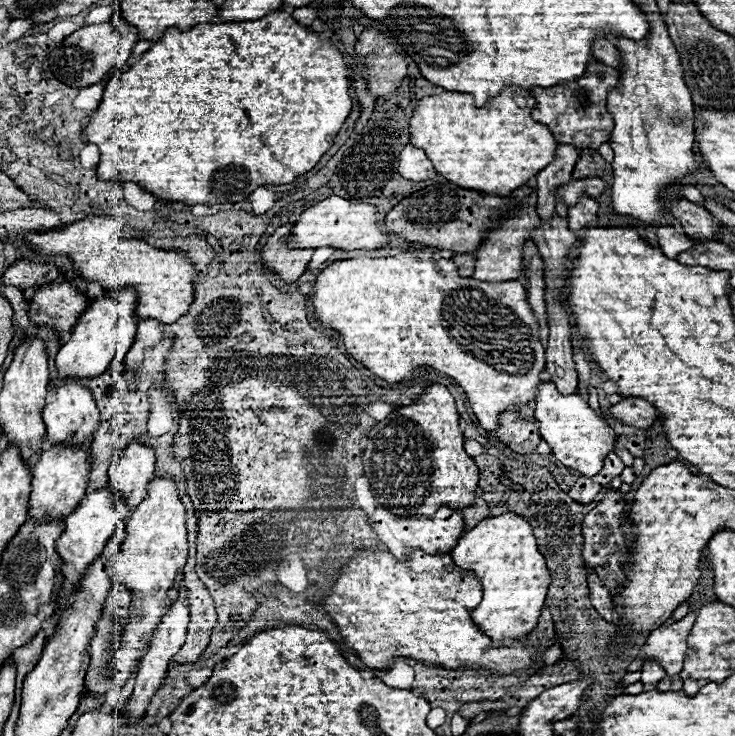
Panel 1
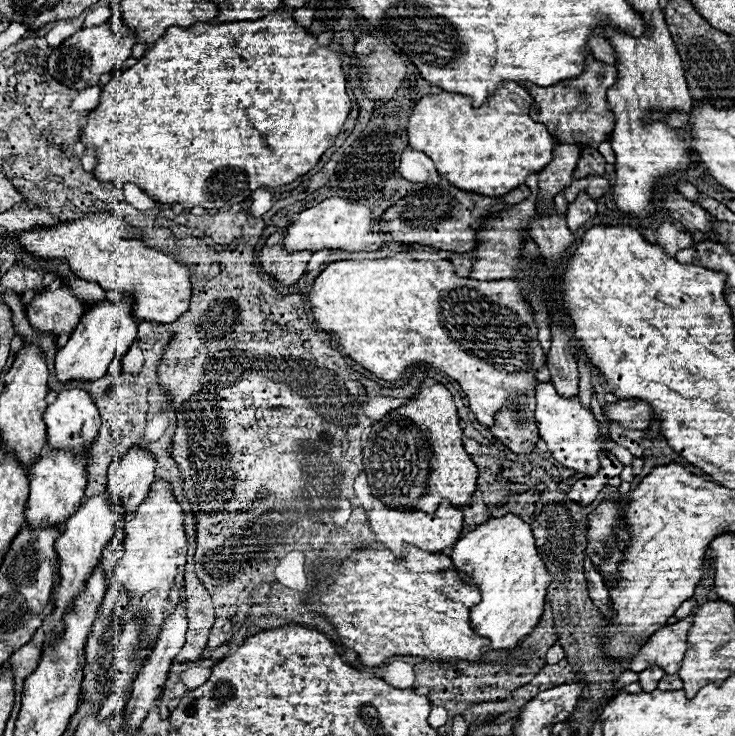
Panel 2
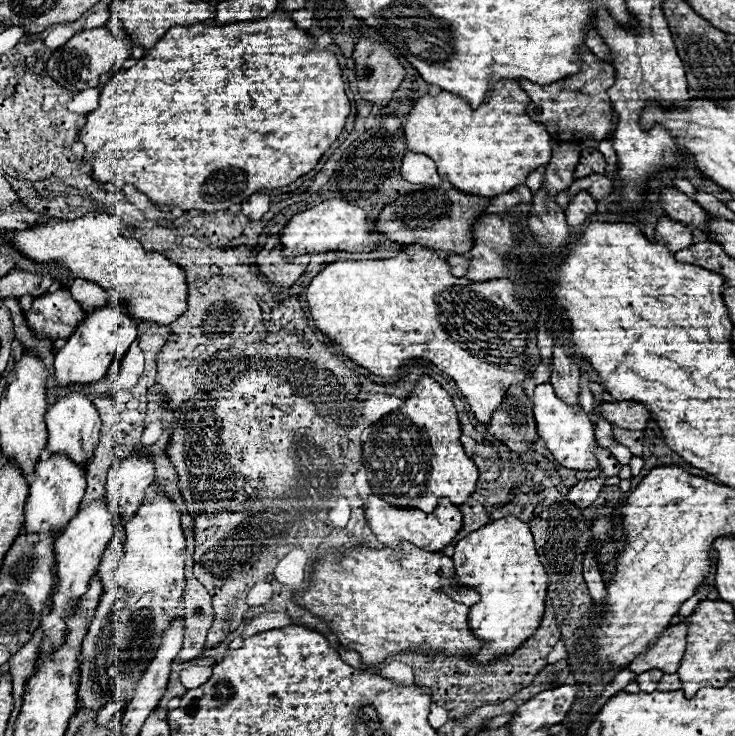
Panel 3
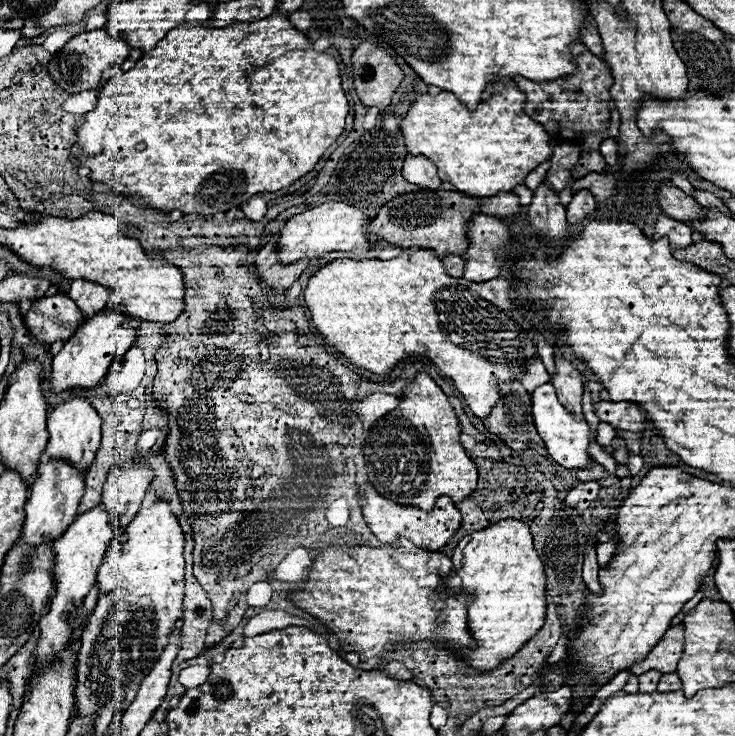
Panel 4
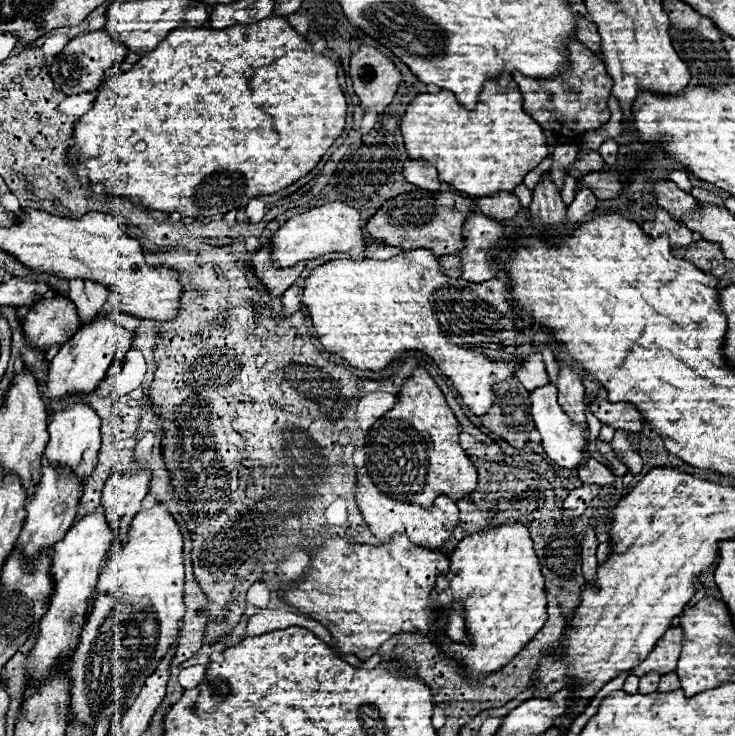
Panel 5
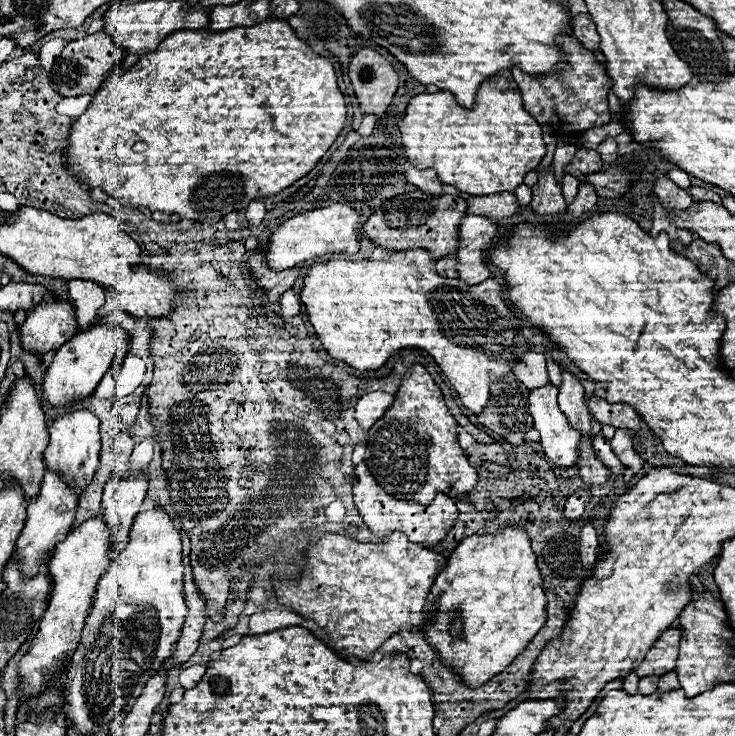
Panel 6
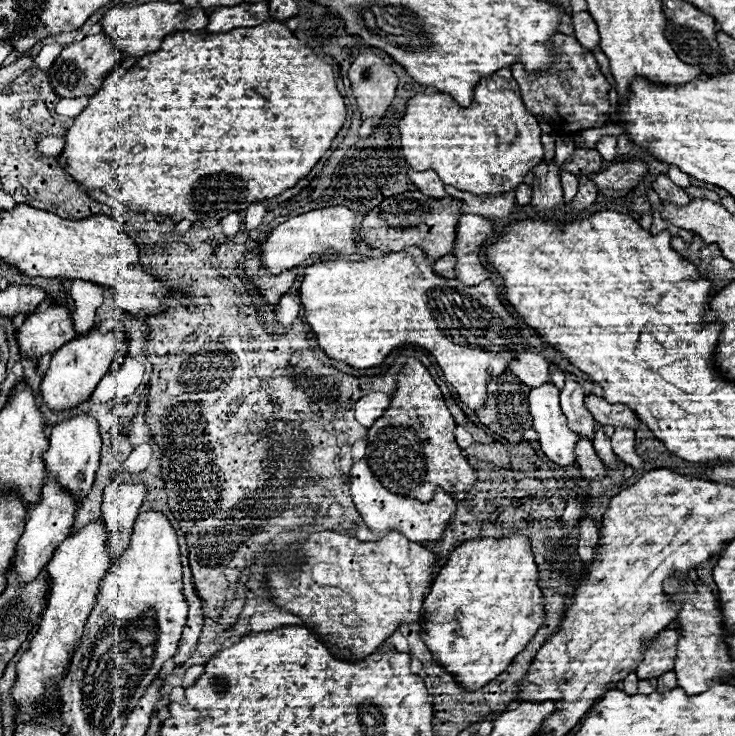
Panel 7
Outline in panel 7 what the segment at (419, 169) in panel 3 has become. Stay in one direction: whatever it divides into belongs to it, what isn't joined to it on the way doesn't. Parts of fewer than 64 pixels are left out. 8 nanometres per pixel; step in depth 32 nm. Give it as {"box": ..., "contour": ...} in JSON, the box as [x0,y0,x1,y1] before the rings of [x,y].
{"box":[408,170,448,200],"contour":[[[408,170],[408,176],[410,176],[410,180],[418,186],[418,190],[424,192],[426,196],[432,196],[432,198],[436,198],[436,200],[448,196],[446,190],[444,190],[442,180],[438,178],[438,174],[436,174],[434,170],[424,170],[424,172]]]}

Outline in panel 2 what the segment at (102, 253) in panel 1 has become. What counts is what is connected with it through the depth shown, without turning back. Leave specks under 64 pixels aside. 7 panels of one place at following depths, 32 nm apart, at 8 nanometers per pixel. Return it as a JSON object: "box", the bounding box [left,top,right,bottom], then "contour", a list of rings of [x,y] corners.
{"box":[18,214,190,324],"contour":[[[86,214],[74,222],[58,222],[36,230],[20,232],[18,244],[38,260],[64,258],[70,270],[84,280],[96,280],[104,290],[126,292],[132,296],[132,312],[138,320],[172,324],[190,304],[190,272],[188,266],[176,262],[170,254],[146,248],[140,240],[126,240],[110,230],[110,224],[120,223],[109,214]]]}

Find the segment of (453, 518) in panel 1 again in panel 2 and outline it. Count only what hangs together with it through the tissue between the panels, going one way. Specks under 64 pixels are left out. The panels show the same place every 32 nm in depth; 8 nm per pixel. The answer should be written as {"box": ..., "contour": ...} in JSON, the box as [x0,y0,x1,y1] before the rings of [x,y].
{"box":[366,498,464,554],"contour":[[[372,498],[372,510],[366,512],[370,528],[376,532],[378,542],[382,542],[388,550],[400,554],[402,544],[412,544],[424,552],[438,554],[448,546],[454,546],[458,540],[458,534],[464,526],[462,512],[458,508],[452,508],[448,500],[442,500],[438,510],[434,514],[424,514],[424,512],[400,512],[396,508],[386,506],[382,500]]]}

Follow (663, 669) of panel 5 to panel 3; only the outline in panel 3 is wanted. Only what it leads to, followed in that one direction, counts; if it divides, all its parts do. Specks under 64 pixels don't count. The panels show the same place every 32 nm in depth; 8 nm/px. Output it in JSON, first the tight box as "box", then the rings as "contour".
{"box":[628,622,686,674],"contour":[[[680,622],[676,626],[668,626],[664,634],[648,648],[646,654],[636,658],[628,670],[634,674],[642,674],[646,670],[658,668],[666,674],[674,674],[678,670],[678,664],[686,650],[686,622]]]}

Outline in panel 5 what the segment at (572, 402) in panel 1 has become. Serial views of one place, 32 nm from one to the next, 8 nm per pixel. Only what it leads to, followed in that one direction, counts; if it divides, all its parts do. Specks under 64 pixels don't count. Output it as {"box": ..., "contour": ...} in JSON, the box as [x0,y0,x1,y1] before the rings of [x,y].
{"box":[530,384,586,468],"contour":[[[546,384],[546,386],[532,390],[530,392],[530,414],[534,418],[536,430],[542,436],[542,446],[544,446],[546,456],[562,468],[576,468],[584,460],[582,454],[584,454],[584,444],[586,444],[586,430],[570,422],[570,418],[560,410],[556,402],[556,394],[558,392],[554,384]]]}

